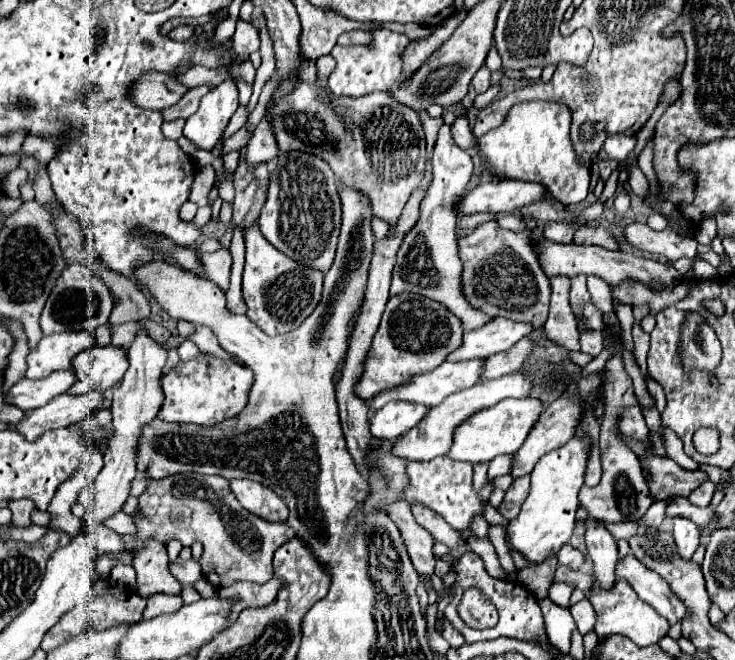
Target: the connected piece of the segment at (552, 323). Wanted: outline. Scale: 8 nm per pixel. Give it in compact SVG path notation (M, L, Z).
M551 276L549 280L551 280L551 308L549 308L549 318L545 322L545 334L555 344L567 350L577 350L579 330L567 300L571 280L567 276Z

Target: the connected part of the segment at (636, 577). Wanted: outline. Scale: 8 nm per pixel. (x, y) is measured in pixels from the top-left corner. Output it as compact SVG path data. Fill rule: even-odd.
M625 556L617 562L617 578L633 584L639 598L651 604L661 616L665 616L671 626L687 618L687 606L683 604L683 600L679 600L679 596L671 592L667 580L663 580L657 572L645 568L635 556Z

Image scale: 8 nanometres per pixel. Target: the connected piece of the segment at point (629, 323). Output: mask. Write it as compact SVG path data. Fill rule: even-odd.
M617 306L617 318L619 318L619 324L621 324L621 330L623 330L623 340L625 348L629 352L633 352L633 336L631 336L631 328L633 328L633 312L631 312L631 306Z

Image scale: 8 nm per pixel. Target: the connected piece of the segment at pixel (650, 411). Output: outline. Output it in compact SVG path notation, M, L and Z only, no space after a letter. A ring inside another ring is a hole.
M653 406L653 408L643 408L643 416L645 416L645 422L649 426L649 430L659 430L661 426L661 418L659 418L659 410Z

